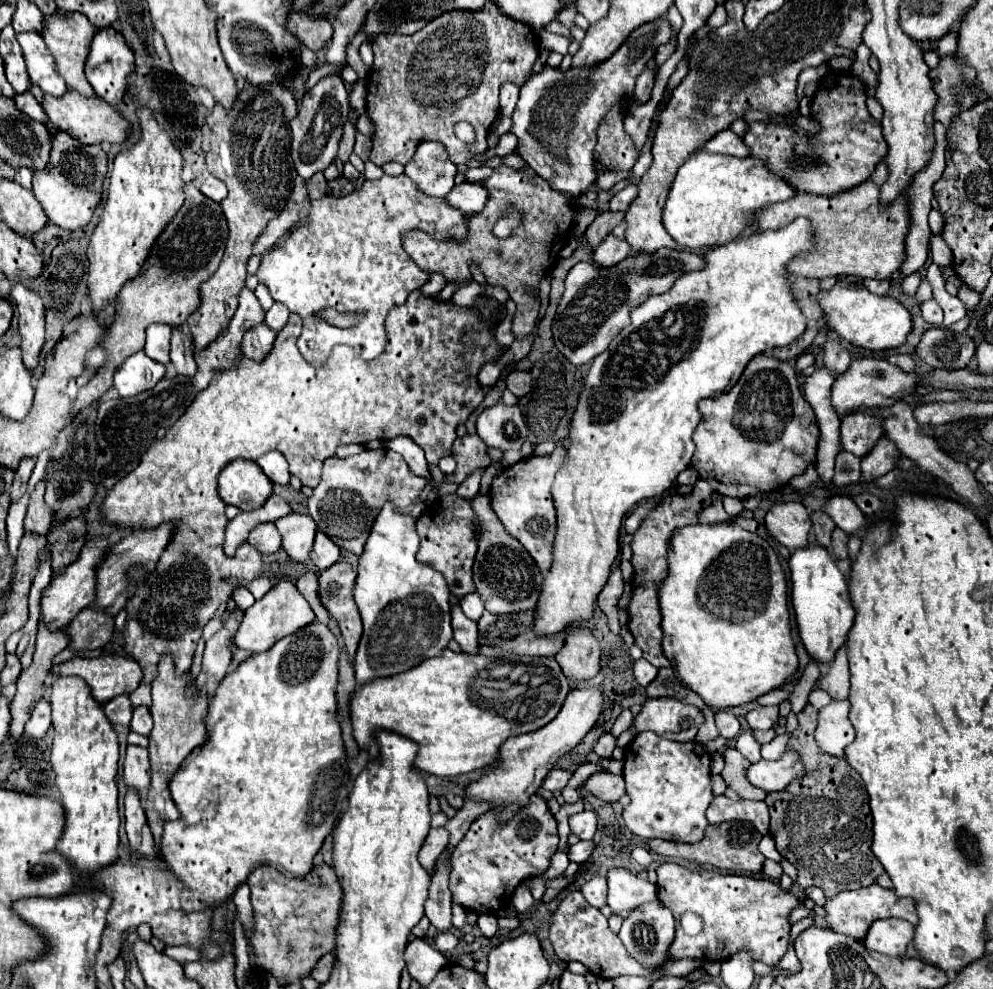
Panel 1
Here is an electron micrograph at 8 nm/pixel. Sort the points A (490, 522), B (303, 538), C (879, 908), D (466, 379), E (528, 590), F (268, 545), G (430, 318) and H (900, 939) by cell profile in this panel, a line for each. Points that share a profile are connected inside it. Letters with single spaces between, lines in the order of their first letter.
A E
B
C
D G
F
H

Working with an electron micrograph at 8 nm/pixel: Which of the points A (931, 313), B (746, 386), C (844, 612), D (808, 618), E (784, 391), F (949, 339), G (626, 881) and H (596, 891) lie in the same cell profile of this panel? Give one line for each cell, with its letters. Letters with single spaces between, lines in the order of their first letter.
A
B E
C D
F
G
H

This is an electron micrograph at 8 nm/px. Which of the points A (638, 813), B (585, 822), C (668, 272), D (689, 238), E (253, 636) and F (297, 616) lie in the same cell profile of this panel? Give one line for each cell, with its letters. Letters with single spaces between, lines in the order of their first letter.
A
B
C
D
E F

